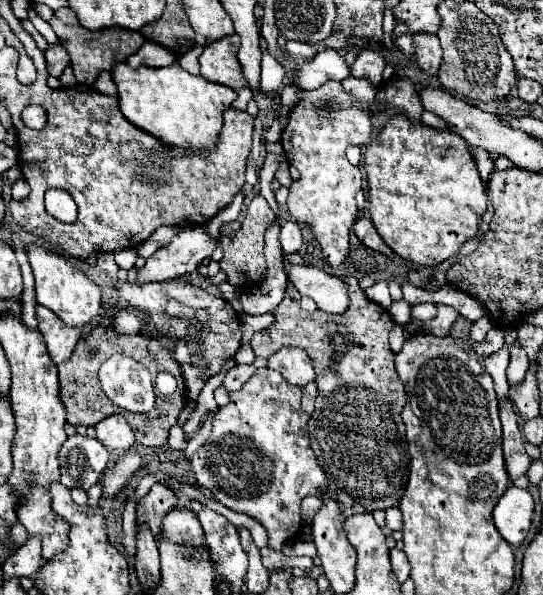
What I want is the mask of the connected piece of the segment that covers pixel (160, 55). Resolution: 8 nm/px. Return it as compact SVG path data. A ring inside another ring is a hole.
M144 42L142 48L128 58L130 66L170 66L176 62L176 54L170 54L166 46L154 46L154 42Z

